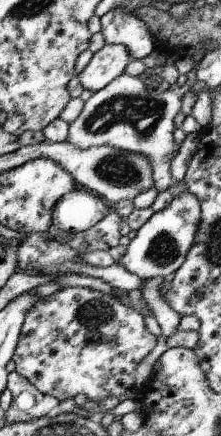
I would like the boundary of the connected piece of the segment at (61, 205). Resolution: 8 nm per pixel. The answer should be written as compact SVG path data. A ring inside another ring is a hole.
M75 186L54 203L51 223L58 230L80 234L106 216L111 208L98 195Z

